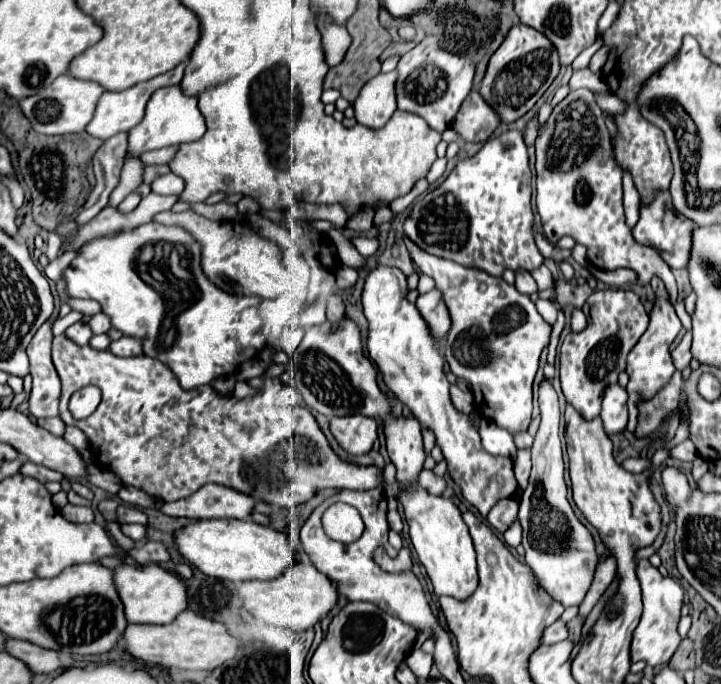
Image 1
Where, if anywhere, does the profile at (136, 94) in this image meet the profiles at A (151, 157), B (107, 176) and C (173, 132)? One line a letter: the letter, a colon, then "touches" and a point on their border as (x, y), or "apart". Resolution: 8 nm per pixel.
A: apart
B: touches (115, 134)
C: touches (148, 100)

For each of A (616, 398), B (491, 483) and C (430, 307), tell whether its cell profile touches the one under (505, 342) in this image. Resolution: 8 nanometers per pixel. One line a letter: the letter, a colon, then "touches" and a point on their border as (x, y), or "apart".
A: apart
B: touches (442, 352)
C: touches (447, 312)

